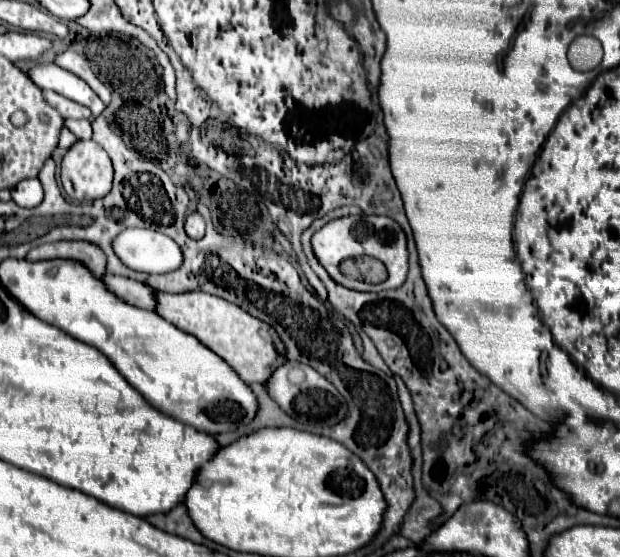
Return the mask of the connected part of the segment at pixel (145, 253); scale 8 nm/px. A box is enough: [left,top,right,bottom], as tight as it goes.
[113,229,183,273]

